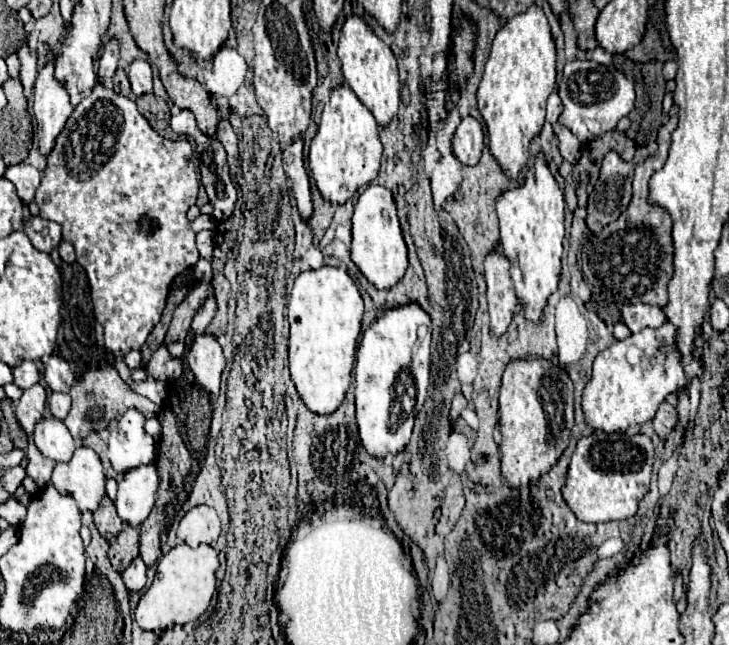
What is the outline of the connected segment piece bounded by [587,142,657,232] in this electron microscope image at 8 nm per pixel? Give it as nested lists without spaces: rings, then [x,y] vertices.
[[[649,142],[647,148],[637,148],[635,158],[625,162],[617,152],[609,152],[603,158],[603,166],[601,166],[601,176],[595,184],[593,194],[589,196],[589,206],[587,206],[587,226],[591,232],[601,232],[601,228],[605,228],[609,222],[617,220],[617,216],[627,208],[629,200],[631,200],[631,180],[633,180],[633,170],[635,166],[649,158],[653,152],[657,150],[657,142]]]

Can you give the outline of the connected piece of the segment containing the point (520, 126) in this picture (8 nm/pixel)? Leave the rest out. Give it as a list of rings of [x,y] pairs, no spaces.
[[[531,6],[497,32],[477,90],[479,114],[489,134],[489,150],[503,174],[517,180],[529,164],[529,144],[545,122],[545,102],[555,90],[555,44],[541,8]]]

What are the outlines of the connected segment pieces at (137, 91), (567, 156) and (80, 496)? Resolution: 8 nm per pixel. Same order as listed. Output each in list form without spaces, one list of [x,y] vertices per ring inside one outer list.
[[[135,60],[135,62],[131,62],[129,80],[131,80],[131,92],[133,92],[135,96],[143,96],[143,94],[151,94],[151,92],[153,92],[151,66],[149,66],[145,60]]]
[[[557,123],[553,125],[553,130],[555,136],[559,138],[559,152],[563,156],[563,160],[575,164],[581,156],[583,144],[569,128],[563,128]]]
[[[77,446],[69,462],[53,468],[51,484],[59,494],[73,496],[79,512],[95,512],[105,496],[105,476],[99,456],[87,446]]]

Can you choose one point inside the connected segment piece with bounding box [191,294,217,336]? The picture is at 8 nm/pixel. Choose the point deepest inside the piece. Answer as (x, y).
(203, 316)

